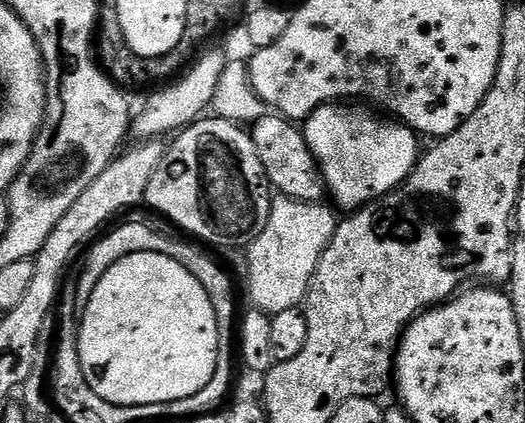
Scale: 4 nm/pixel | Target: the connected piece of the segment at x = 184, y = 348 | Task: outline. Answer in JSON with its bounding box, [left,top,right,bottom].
[77,251,218,407]

